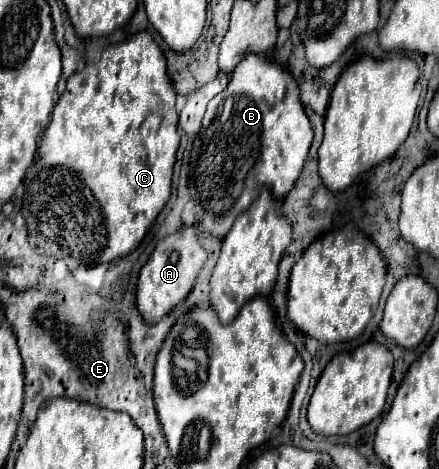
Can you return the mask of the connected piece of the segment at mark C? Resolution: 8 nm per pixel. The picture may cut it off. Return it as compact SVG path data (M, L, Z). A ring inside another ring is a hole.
M139 32L119 46L105 48L99 64L75 72L67 80L67 90L61 94L51 124L41 138L37 150L39 158L35 160L33 170L27 170L25 174L21 212L27 220L29 236L49 258L63 260L69 270L127 256L139 246L145 232L169 200L177 148L175 88L167 76L165 56L153 42L151 34ZM81 182L89 190L81 190ZM87 192L93 200L87 200Z

